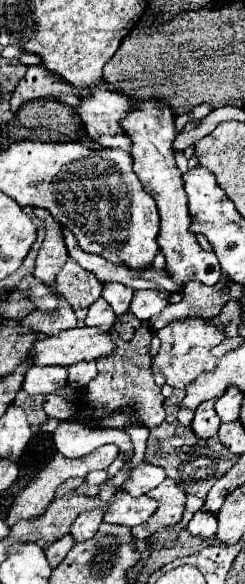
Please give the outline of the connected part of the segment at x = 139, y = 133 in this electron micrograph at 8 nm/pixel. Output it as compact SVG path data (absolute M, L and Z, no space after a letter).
M136 101L136 109L120 121L122 129L132 139L132 159L134 159L134 173L142 181L144 189L154 197L160 213L160 251L166 257L166 271L174 275L174 283L190 283L200 281L204 285L216 285L220 281L220 263L214 253L202 251L196 235L190 233L190 213L188 213L188 199L182 187L180 171L174 163L172 143L174 143L174 113L162 101Z

